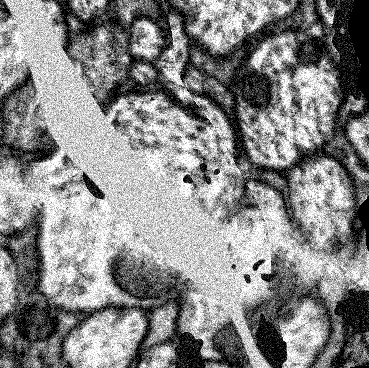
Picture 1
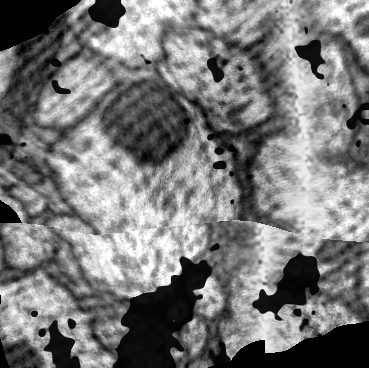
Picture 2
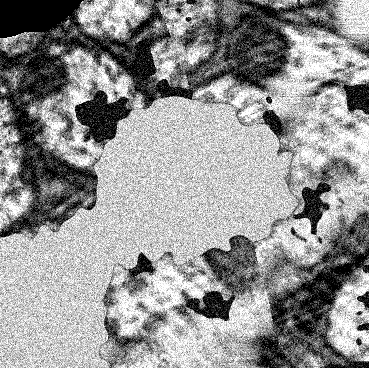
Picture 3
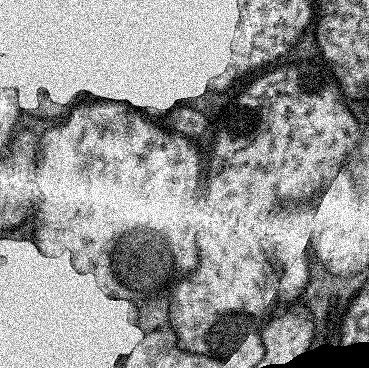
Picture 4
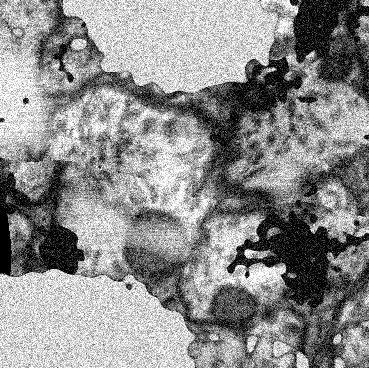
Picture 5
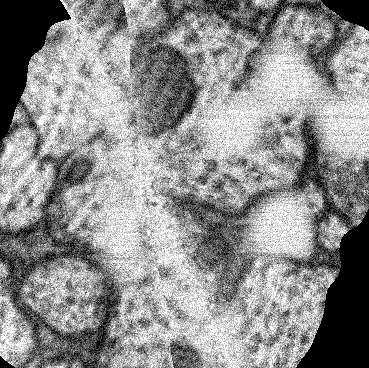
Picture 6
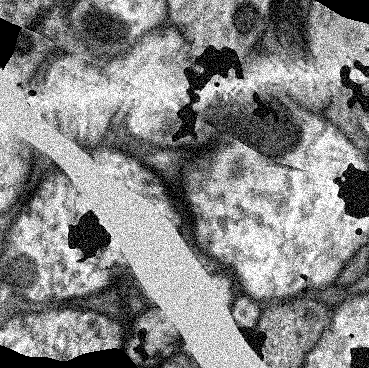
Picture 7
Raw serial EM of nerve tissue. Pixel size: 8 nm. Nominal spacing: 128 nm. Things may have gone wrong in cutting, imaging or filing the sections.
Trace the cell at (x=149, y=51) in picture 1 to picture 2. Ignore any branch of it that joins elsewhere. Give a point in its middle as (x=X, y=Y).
(x=194, y=330)

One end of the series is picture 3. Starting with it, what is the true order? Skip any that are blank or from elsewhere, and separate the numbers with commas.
3, 7, 2, 6, 5, 4, 1

